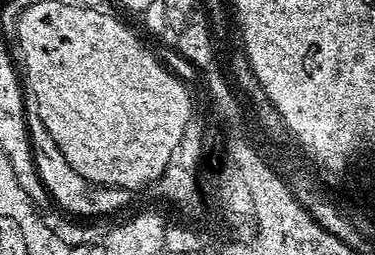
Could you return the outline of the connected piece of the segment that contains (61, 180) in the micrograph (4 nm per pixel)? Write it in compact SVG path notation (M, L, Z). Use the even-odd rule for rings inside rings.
M32 103L27 104L26 119L27 130L30 132L31 151L34 153L35 170L49 193L49 200L54 205L56 203L60 208L67 209L78 217L106 217L129 203L132 197L131 190L97 185L84 179L84 175L79 175L77 171L72 171L72 167L68 167L68 159L60 155L60 147L56 147L56 139L48 135L48 127L44 127L44 123L40 120L40 111L36 111Z

